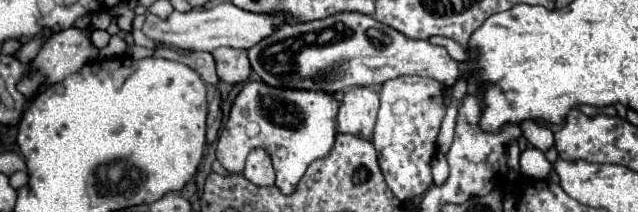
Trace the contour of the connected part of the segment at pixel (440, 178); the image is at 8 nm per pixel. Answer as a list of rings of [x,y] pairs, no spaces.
[[[438,152],[434,156],[432,176],[434,176],[434,184],[442,184],[448,178],[448,162],[446,162],[446,156],[442,152]]]

